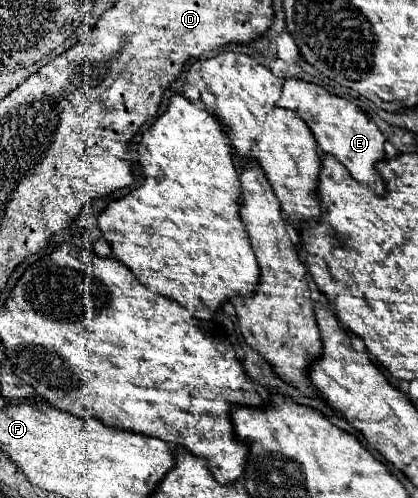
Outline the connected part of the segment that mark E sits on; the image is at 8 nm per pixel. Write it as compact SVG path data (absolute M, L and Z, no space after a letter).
M301 78L283 80L283 94L277 104L281 108L293 110L299 118L303 118L305 124L311 128L319 150L337 156L337 160L351 172L351 176L357 182L373 186L377 194L385 192L385 184L379 178L379 174L375 172L375 162L385 156L385 152L383 152L385 136L381 134L377 124L365 112L361 112L361 108L357 104L353 104L347 98L327 92L319 84L311 84Z

